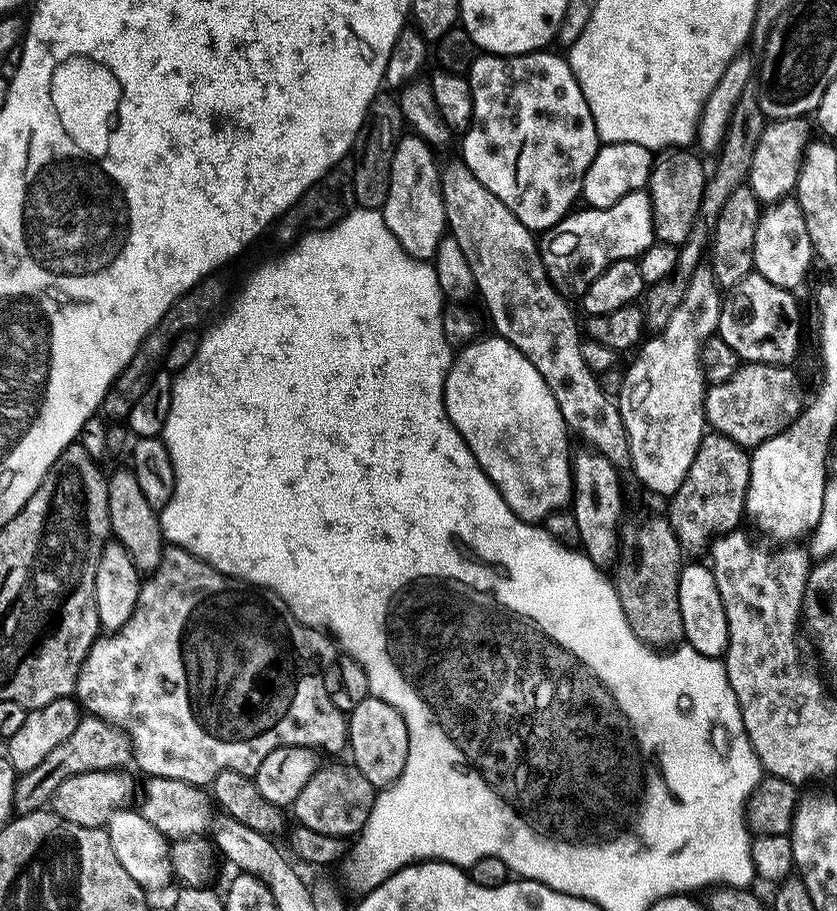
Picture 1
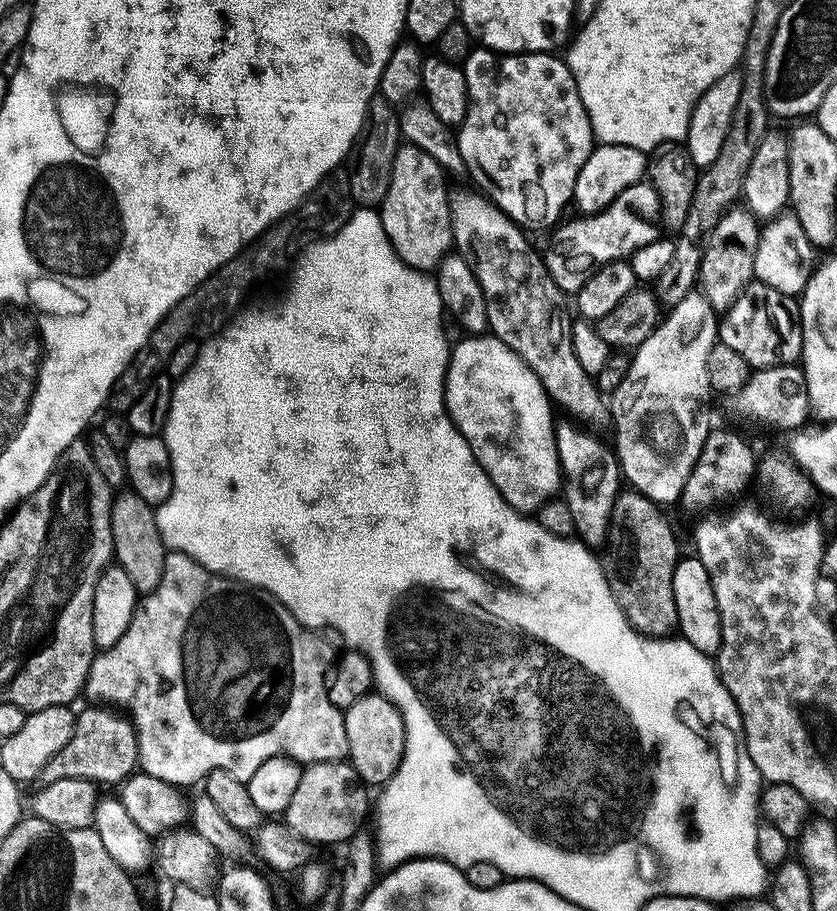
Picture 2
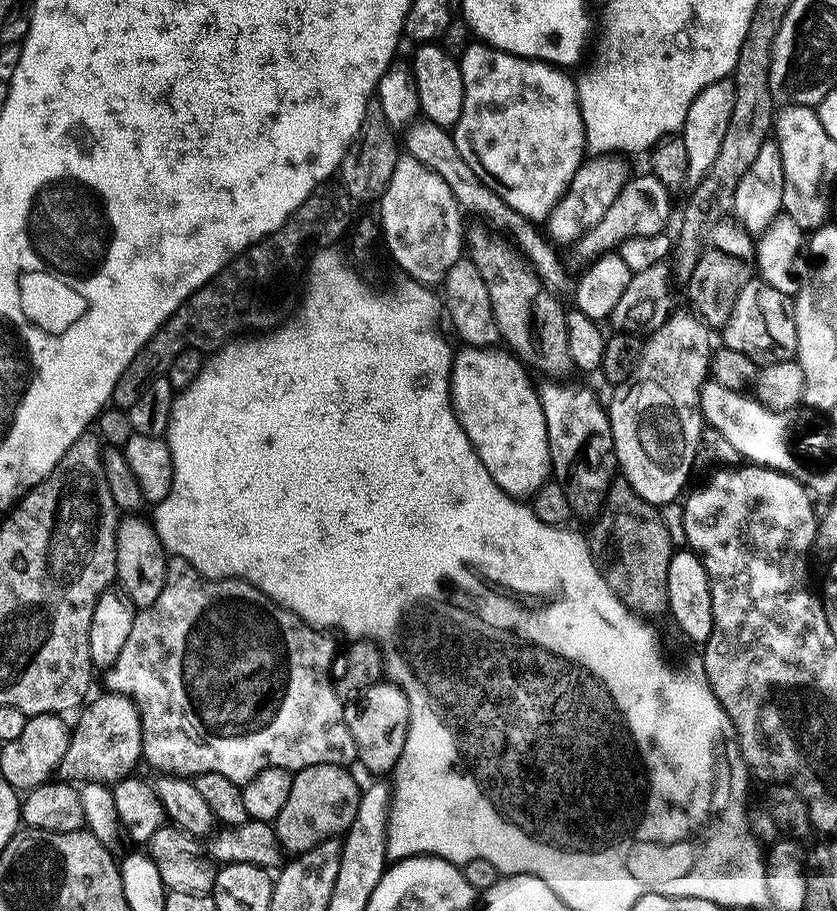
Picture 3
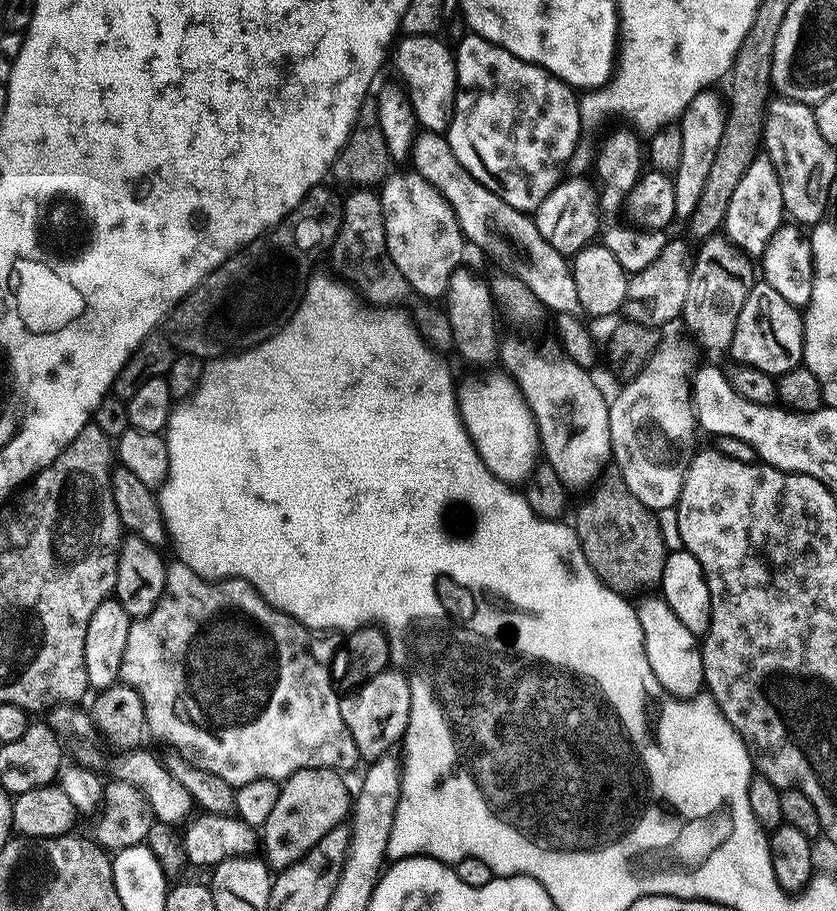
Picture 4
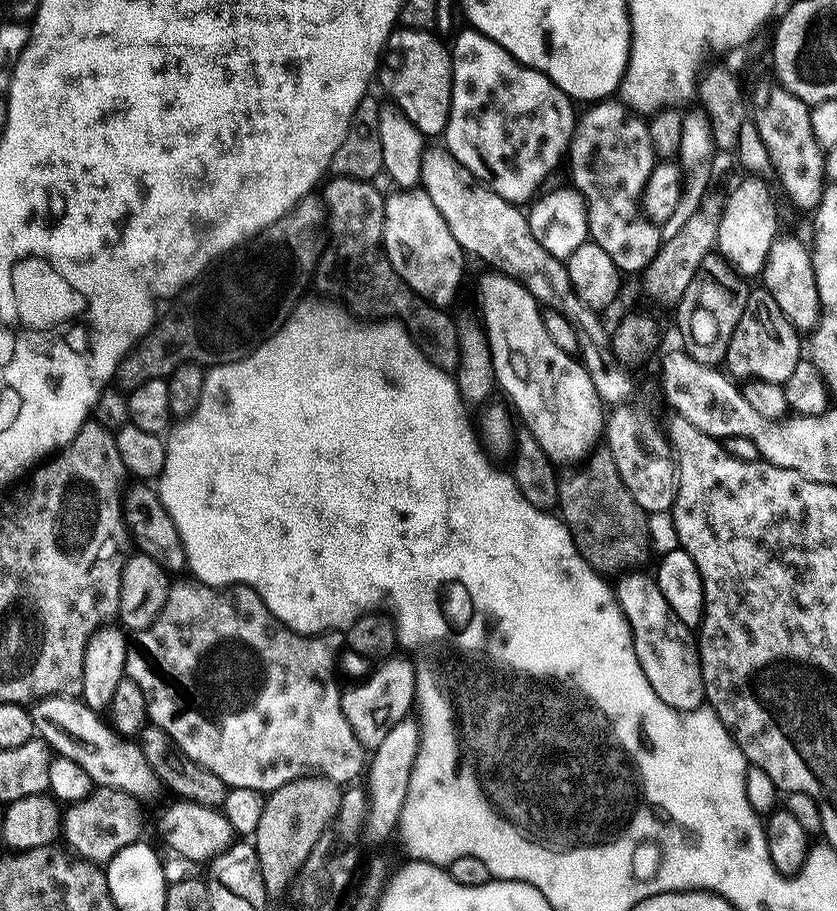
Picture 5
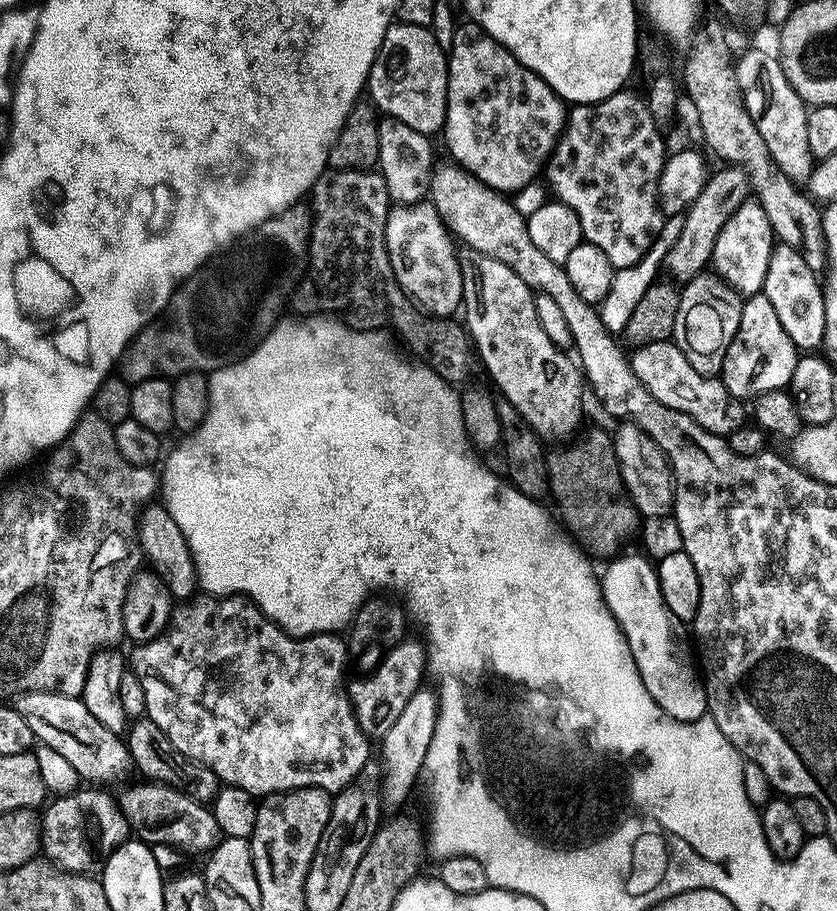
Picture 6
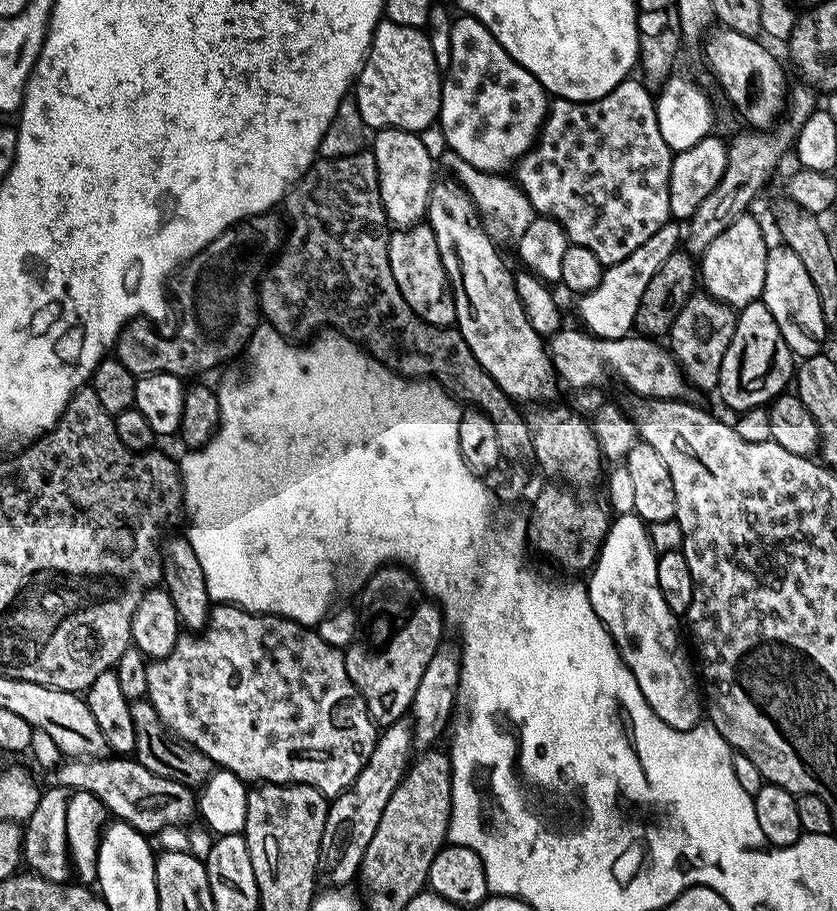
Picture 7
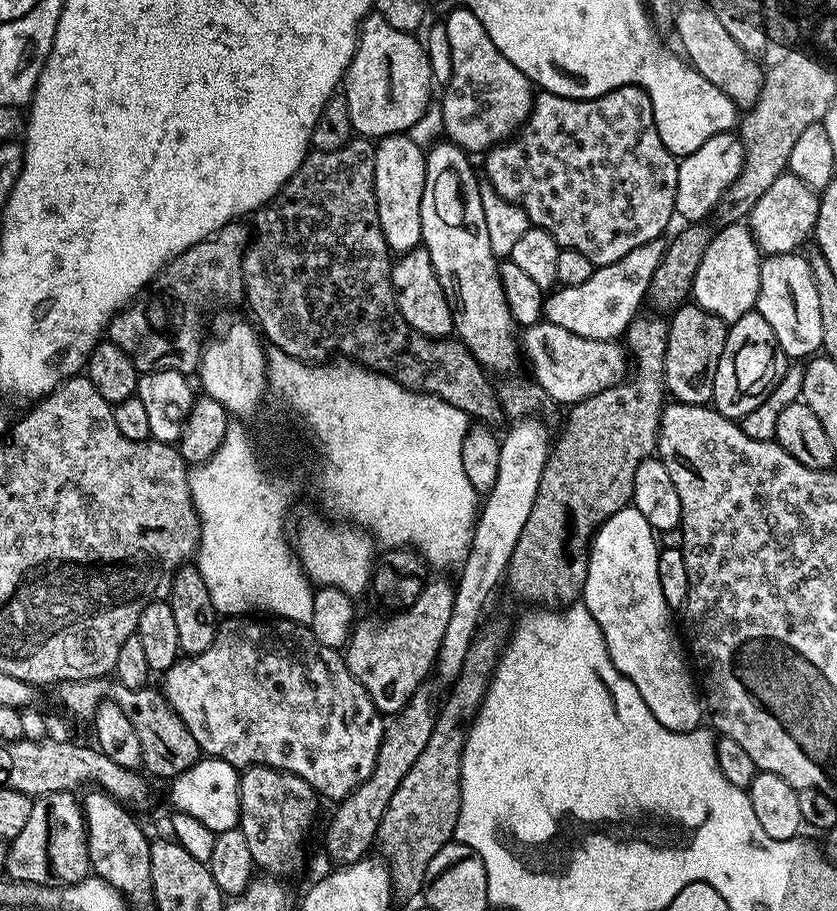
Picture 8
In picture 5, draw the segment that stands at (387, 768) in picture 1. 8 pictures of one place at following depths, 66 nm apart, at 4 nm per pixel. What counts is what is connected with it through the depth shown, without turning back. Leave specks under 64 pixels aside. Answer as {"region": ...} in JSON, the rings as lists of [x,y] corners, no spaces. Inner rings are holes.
{"region":[[[396,654],[385,659],[380,666],[381,668],[369,680],[364,680],[353,688],[345,687],[340,694],[342,710],[358,742],[366,750],[375,750],[382,742],[382,738],[386,738],[386,734],[394,730],[398,721],[411,713],[408,711],[416,700],[416,666],[411,659],[403,660],[400,654]]]}

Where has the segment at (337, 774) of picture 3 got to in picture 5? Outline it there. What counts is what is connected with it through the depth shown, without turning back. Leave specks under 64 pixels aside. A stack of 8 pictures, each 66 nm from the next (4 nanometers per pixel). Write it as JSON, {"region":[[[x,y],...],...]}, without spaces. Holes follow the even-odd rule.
{"region":[[[318,776],[292,780],[275,792],[267,793],[254,843],[262,882],[268,889],[284,888],[303,873],[306,858],[317,851],[329,822],[338,814],[341,795],[337,785]]]}

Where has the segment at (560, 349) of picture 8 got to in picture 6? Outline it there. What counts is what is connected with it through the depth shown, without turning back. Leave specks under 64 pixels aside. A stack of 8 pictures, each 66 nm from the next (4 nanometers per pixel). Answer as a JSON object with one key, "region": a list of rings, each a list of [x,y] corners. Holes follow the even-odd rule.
{"region":[[[672,340],[650,342],[631,353],[632,373],[662,406],[670,406],[698,422],[706,430],[718,436],[727,437],[745,423],[743,403],[737,402],[724,386],[723,379],[716,376],[702,376],[682,354]]]}

